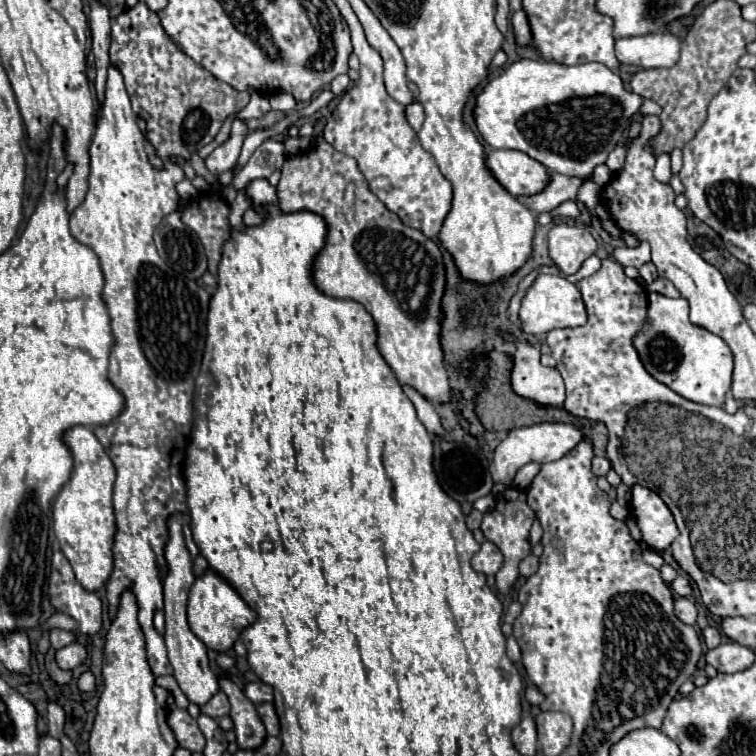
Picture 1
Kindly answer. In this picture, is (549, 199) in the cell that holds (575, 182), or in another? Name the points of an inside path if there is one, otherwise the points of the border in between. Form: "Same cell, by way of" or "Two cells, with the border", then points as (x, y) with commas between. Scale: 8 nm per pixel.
Same cell, by way of (551, 198)

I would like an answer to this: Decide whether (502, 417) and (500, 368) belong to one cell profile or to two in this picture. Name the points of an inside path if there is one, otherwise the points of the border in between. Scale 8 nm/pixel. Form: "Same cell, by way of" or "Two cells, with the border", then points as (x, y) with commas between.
Same cell, by way of (499, 393)

